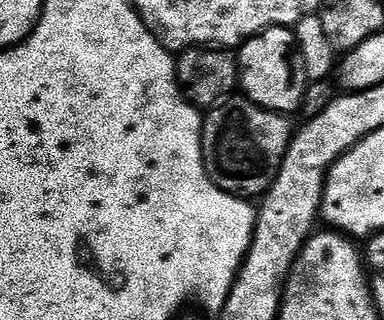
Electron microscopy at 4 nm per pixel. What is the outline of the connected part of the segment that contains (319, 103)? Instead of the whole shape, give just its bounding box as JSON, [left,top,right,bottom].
[236,28,335,118]

